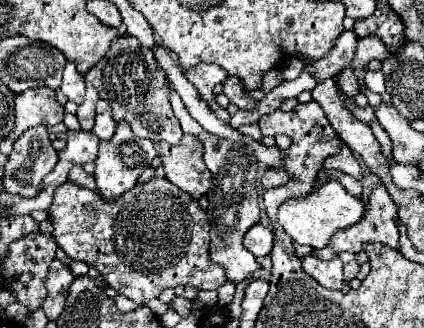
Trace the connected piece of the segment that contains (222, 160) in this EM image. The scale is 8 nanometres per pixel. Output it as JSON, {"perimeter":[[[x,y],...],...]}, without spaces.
{"perimeter":[[[171,88],[173,96],[171,96],[171,106],[175,116],[181,122],[183,132],[195,134],[203,146],[205,146],[205,166],[209,168],[211,176],[211,190],[207,192],[209,198],[209,206],[207,206],[207,216],[209,216],[209,224],[211,224],[211,260],[215,264],[221,264],[227,272],[227,278],[233,280],[235,284],[243,282],[243,278],[255,270],[259,270],[261,266],[257,264],[255,256],[245,250],[245,246],[241,244],[245,232],[259,222],[259,194],[257,194],[257,158],[255,152],[245,146],[245,144],[235,144],[231,140],[219,138],[211,132],[207,132],[201,124],[197,124],[197,120],[193,120],[187,112],[187,108],[181,104],[181,98],[177,96],[177,92]]]}

